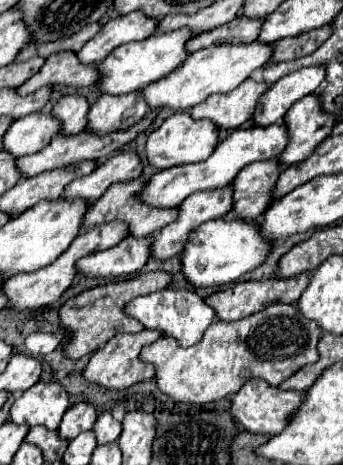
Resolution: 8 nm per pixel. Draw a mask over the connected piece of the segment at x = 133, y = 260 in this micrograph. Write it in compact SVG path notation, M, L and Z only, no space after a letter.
M124 238L120 244L84 256L76 262L78 274L86 278L126 278L136 274L150 258L148 238Z

